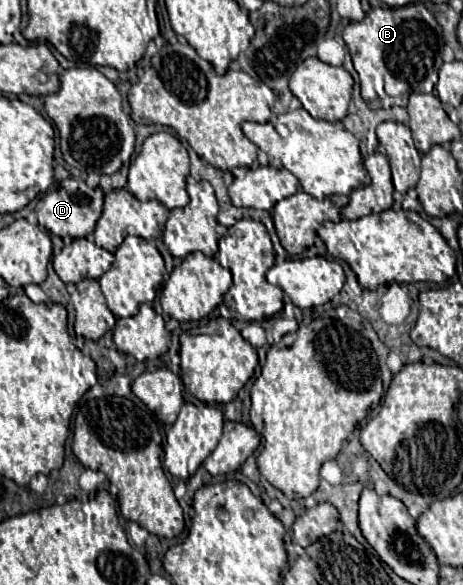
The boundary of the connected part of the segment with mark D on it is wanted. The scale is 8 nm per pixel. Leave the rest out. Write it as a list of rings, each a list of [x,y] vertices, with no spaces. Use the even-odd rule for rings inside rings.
[[[66,179],[54,189],[50,189],[36,205],[38,224],[52,235],[58,237],[88,237],[94,233],[96,221],[102,215],[104,205],[104,191],[100,187],[88,187],[82,179]]]

